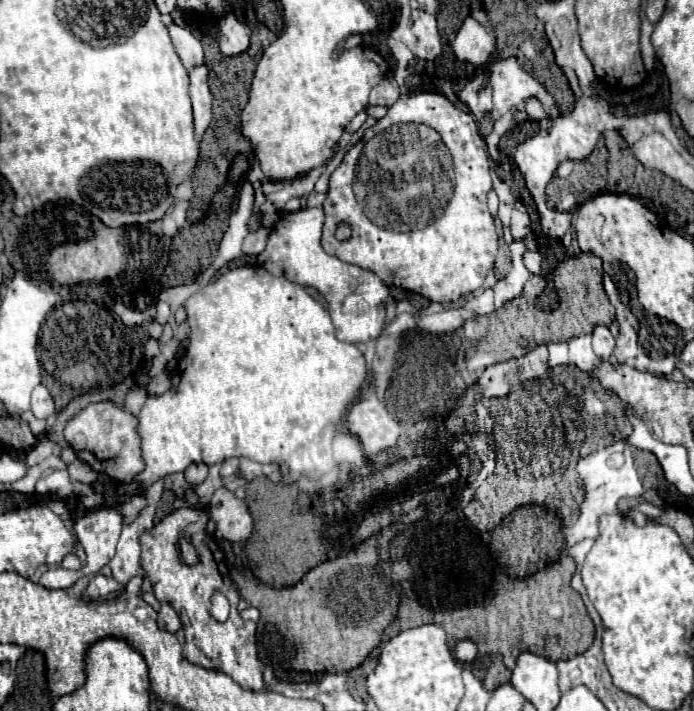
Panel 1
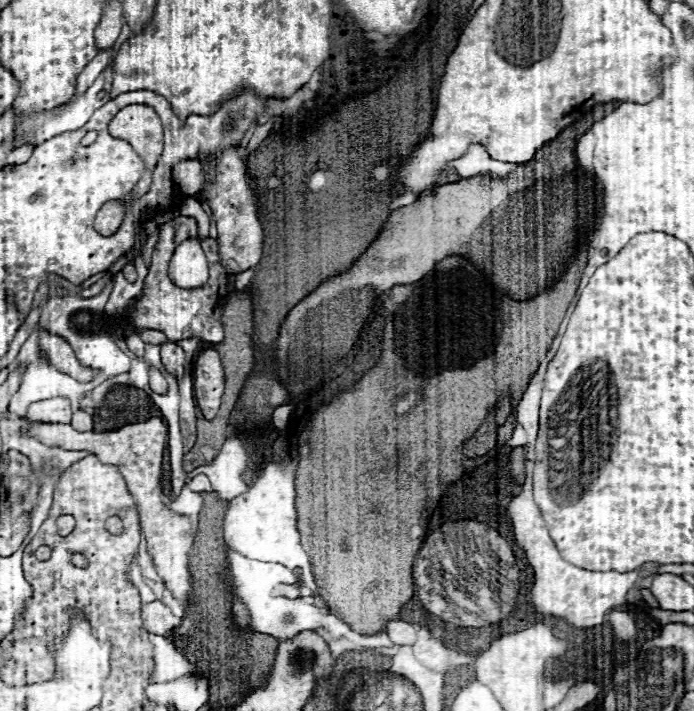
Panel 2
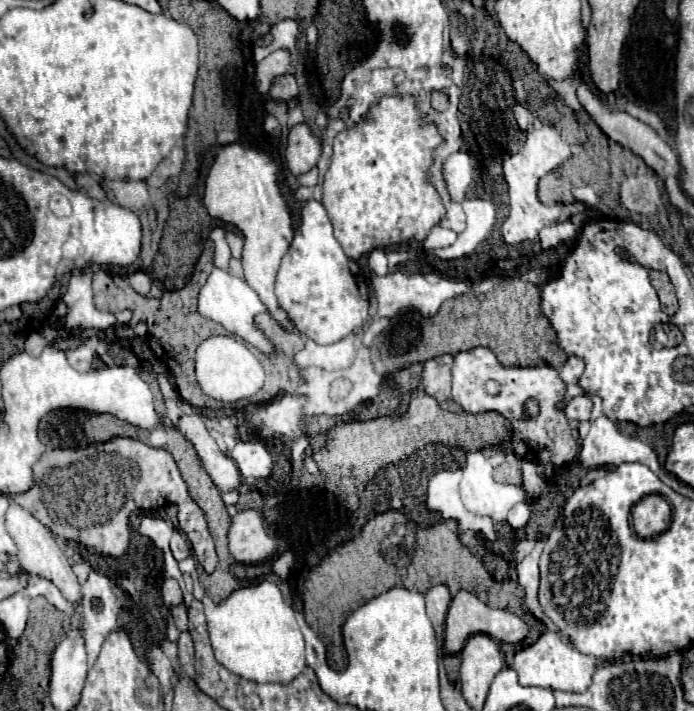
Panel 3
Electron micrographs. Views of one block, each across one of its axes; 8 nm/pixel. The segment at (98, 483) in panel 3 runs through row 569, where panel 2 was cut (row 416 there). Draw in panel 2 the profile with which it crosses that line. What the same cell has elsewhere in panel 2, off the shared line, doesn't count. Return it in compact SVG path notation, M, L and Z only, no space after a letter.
M202 350L193 364L194 394L197 405L207 420L220 408L225 389L225 376L216 350Z

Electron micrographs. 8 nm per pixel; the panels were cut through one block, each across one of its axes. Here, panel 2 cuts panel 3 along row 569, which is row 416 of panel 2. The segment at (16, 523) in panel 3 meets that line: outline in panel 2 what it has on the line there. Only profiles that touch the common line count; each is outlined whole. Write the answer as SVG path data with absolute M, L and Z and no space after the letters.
M50 398L42 402L34 402L24 416L28 422L44 422L44 424L70 424L72 406L66 398Z

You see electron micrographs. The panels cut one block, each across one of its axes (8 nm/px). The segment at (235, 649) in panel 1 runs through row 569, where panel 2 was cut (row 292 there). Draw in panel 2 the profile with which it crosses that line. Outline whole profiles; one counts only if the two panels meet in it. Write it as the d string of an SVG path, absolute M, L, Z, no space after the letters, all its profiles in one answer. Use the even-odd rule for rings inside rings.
M178 216L160 226L158 246L152 254L150 272L144 280L144 292L142 292L140 300L134 304L134 308L130 308L126 312L126 320L130 324L134 324L136 332L160 330L168 336L168 340L184 340L184 338L198 336L204 342L220 342L220 340L224 340L220 316L222 316L222 308L226 302L226 268L220 264L216 240L214 238L202 240L202 248L204 248L204 254L206 254L208 266L210 266L210 280L202 288L182 290L182 288L174 286L172 280L168 278L168 262L172 258L172 252L176 250L176 244L180 244L180 240L186 240L186 238L198 238L198 226L196 226L194 218ZM222 284L224 284L224 296L220 296Z

